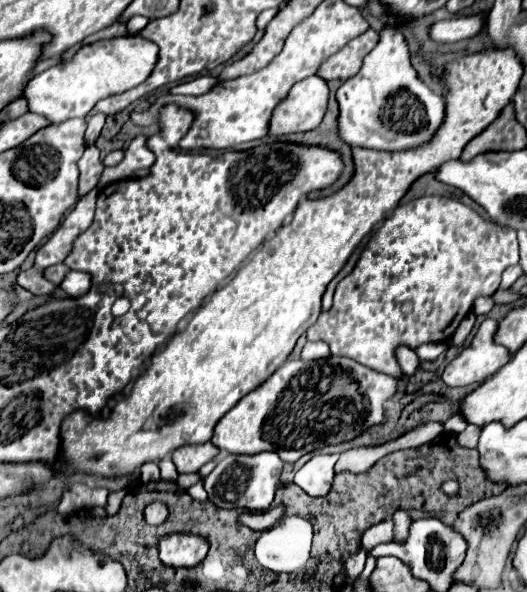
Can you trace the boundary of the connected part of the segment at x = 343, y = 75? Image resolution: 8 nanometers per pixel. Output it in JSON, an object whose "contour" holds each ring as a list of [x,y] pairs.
{"contour":[[[368,29],[366,33],[358,35],[352,43],[348,43],[344,49],[340,49],[336,55],[332,55],[330,59],[326,59],[318,73],[320,77],[324,77],[326,81],[332,81],[332,79],[350,79],[354,77],[362,63],[364,63],[364,57],[378,45],[379,33],[374,29]]]}

